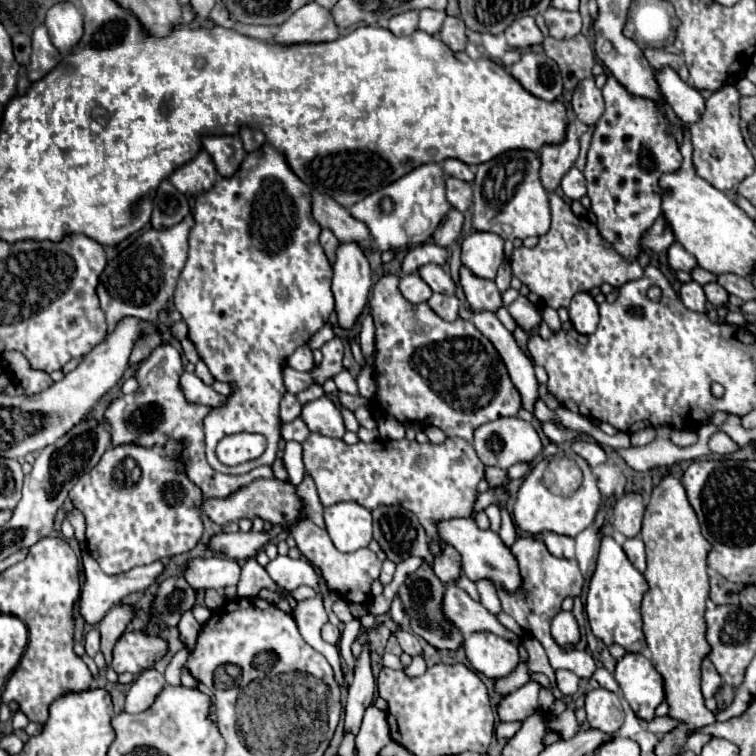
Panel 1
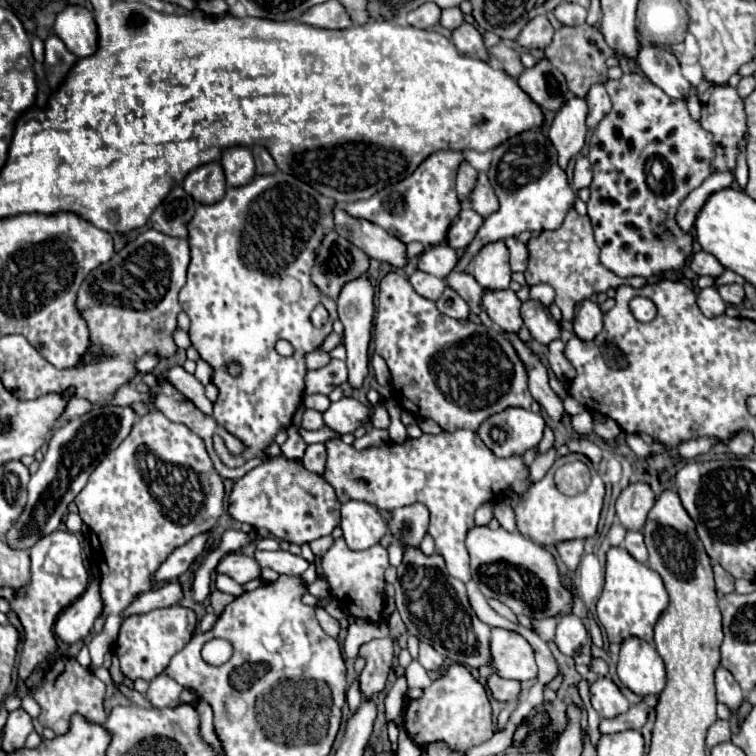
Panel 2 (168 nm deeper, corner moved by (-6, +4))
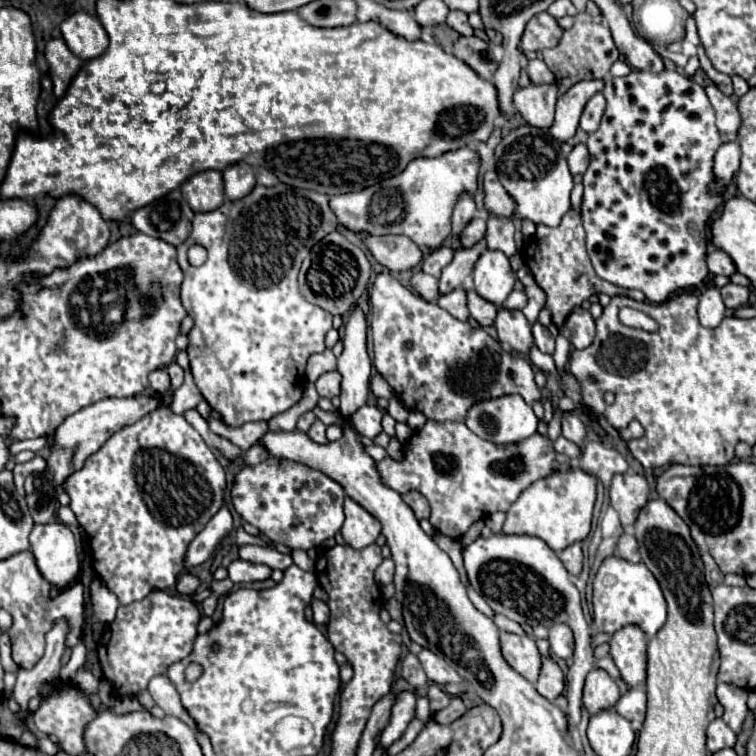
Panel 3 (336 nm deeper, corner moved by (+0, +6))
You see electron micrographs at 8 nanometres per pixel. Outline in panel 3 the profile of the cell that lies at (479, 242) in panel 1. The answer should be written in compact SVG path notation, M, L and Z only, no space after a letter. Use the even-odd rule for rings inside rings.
M486 250L474 266L474 290L488 302L502 306L512 292L516 276L500 250Z

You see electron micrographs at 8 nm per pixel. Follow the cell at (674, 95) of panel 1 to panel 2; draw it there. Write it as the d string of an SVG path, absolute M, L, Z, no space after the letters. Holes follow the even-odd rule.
M640 46L636 62L642 68L642 72L650 78L650 82L660 86L668 96L688 96L690 82L680 74L680 64L668 50L656 46Z

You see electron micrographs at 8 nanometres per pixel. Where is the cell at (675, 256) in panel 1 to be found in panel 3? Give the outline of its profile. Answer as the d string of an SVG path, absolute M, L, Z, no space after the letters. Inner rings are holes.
M712 250L706 256L706 266L712 274L722 274L722 276L730 276L736 272L734 262L730 260L730 256L722 250Z

